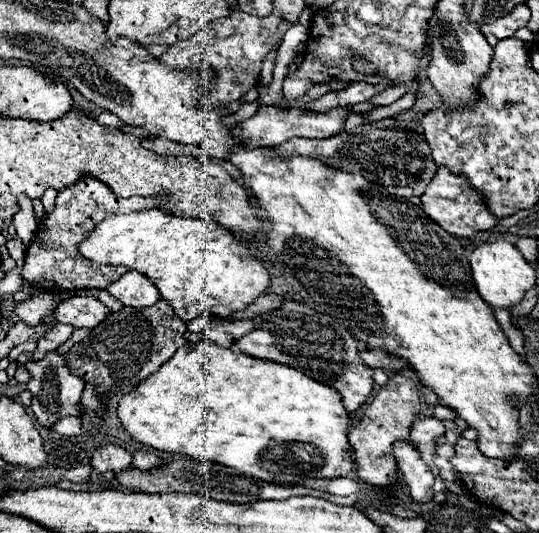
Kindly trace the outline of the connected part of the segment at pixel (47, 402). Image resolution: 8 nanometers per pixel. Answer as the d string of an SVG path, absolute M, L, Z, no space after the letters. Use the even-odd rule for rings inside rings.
M51 350L41 360L27 362L27 370L31 374L31 380L27 382L27 390L33 394L31 410L39 424L49 428L53 422L57 422L61 416L81 416L81 392L85 382L71 372L71 368L65 364L65 354Z

